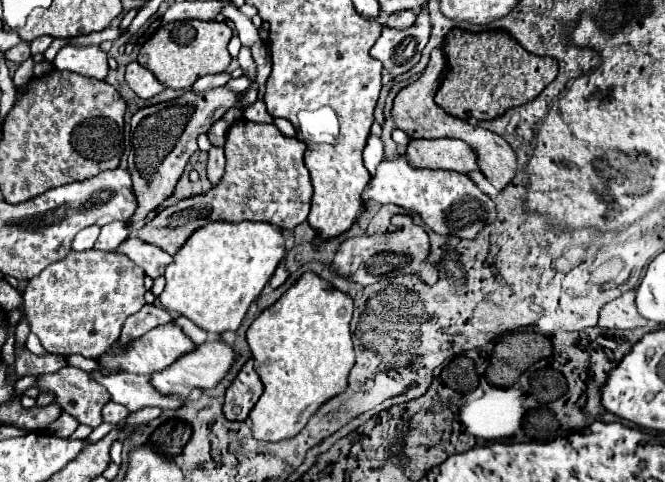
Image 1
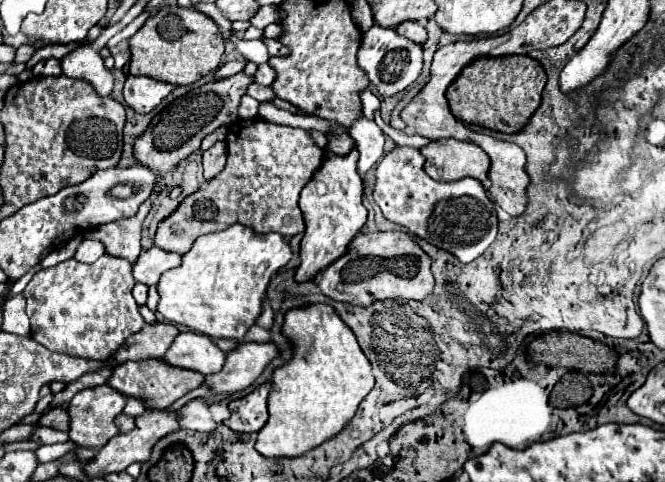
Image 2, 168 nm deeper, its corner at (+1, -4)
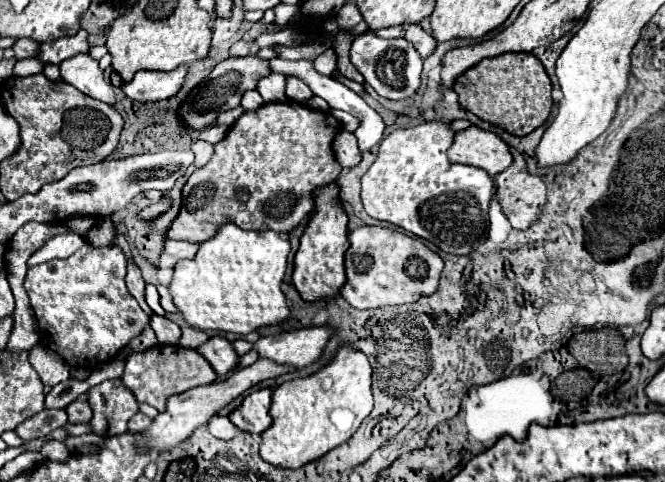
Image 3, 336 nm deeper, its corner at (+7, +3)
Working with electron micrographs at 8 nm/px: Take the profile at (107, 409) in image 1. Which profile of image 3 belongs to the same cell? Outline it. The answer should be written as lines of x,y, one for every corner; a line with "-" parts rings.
136,413
130,421
128,421
128,431
130,433
138,433
138,431
144,431
148,425
150,425
150,417
146,417
146,415
142,415
142,413

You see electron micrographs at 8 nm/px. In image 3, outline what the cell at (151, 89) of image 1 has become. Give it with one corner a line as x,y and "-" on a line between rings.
178,67
174,71
162,73
162,71
138,71
132,81
124,83
120,89
124,95
132,101
150,103
150,101
162,101
178,93
178,89
184,83
188,67

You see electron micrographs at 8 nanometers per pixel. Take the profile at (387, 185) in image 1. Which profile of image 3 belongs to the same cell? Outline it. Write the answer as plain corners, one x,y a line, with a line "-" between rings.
426,121
412,129
394,129
382,139
378,159
362,175
362,201
370,217
402,227
404,231
434,243
444,253
468,255
478,249
482,241
486,241
488,205
494,197
494,185
486,171
448,161
446,151
452,143
452,135
454,131
450,131
450,123
446,121

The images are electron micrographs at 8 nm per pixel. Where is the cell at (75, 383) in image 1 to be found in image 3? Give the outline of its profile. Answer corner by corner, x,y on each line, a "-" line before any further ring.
108,379
88,389
88,405
92,419
88,421
94,435
114,437
122,435
128,427
130,415
138,411
138,403
132,391
126,389
122,379

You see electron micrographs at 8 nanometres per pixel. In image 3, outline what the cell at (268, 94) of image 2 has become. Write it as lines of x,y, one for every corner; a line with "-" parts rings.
270,73
256,83
256,91
262,95
264,103
284,103
286,93
284,93
284,75

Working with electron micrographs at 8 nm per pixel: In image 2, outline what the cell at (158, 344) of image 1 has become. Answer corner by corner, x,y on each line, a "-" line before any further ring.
182,332
180,336
176,336
174,344
166,352
166,356
162,356
162,360
172,366
182,366
202,374
216,374
226,362
226,352
222,352
208,336

